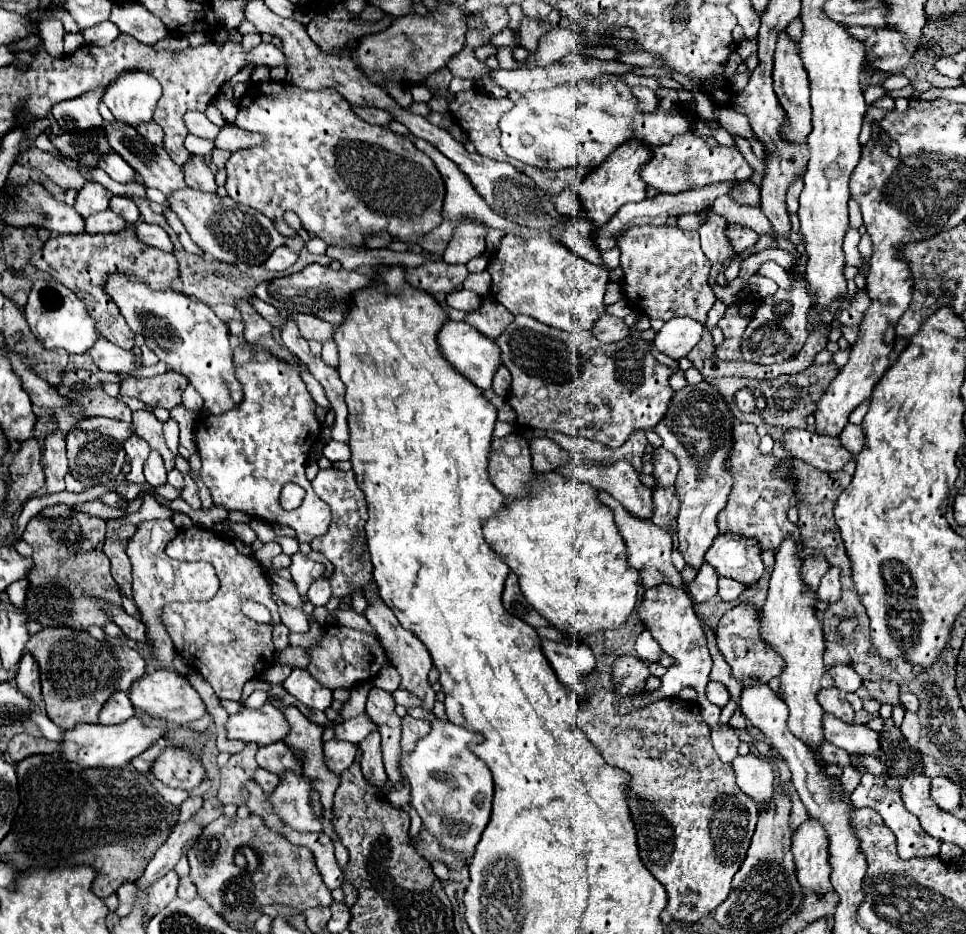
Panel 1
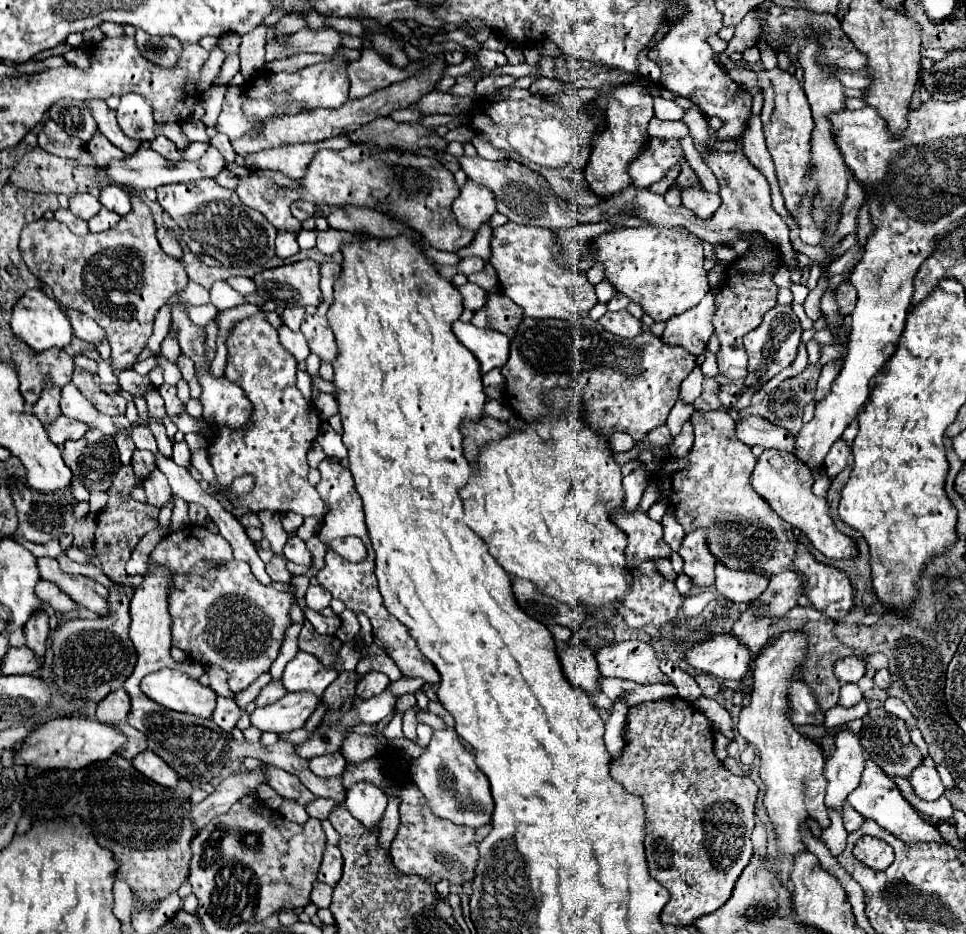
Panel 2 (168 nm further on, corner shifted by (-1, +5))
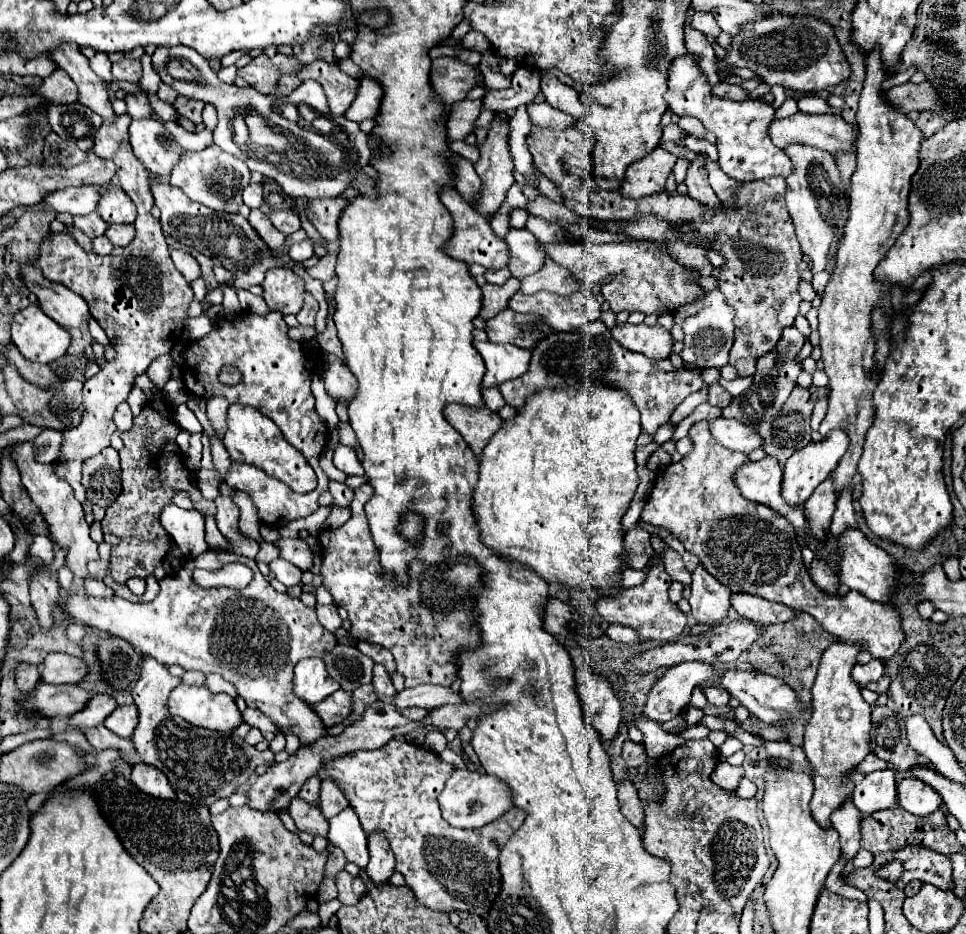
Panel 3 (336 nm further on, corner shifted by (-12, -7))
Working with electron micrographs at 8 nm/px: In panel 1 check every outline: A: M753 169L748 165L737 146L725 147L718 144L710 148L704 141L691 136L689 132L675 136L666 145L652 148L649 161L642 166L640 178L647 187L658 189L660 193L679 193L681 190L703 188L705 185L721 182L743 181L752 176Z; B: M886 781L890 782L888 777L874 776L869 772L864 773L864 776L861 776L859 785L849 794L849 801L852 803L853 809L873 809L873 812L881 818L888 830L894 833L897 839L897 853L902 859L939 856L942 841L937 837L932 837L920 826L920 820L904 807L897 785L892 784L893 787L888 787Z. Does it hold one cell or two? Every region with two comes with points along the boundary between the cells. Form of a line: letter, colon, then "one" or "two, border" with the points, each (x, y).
A: one
B: one

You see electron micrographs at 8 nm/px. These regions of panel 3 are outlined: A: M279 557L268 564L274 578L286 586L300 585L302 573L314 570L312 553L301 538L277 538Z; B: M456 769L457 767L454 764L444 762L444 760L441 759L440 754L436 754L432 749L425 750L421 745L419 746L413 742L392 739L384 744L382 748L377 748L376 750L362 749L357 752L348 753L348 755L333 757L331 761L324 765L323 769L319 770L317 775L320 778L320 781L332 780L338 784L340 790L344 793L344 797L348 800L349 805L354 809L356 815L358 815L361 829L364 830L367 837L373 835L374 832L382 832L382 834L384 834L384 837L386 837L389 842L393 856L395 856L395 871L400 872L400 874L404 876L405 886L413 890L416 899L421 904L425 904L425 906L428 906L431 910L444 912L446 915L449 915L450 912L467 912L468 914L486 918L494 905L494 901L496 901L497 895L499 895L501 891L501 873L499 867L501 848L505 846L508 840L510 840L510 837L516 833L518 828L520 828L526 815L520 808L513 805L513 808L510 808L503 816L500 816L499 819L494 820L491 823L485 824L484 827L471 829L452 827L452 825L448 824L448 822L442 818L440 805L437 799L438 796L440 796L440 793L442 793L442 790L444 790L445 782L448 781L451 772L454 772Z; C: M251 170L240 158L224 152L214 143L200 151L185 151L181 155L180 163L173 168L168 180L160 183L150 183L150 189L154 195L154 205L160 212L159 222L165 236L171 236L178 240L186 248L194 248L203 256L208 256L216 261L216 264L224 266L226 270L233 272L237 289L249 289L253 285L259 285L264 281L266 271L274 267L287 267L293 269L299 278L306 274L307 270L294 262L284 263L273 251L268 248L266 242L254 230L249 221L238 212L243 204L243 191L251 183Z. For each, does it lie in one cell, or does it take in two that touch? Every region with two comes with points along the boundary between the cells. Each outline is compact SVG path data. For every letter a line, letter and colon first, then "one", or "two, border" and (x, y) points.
A: two, border (279, 557), (291, 561), (302, 571)
B: one
C: two, border (168, 180), (171, 185), (178, 187), (198, 203), (202, 203), (216, 211), (237, 213)

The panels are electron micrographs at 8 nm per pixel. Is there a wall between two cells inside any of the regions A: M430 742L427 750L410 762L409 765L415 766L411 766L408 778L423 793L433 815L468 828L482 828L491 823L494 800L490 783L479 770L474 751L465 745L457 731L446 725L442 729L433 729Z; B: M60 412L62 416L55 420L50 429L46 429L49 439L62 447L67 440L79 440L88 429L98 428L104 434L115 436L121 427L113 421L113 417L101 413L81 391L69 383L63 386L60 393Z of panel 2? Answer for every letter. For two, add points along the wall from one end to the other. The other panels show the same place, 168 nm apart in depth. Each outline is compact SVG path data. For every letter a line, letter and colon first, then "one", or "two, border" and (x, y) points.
A: one
B: two, border (62, 415), (64, 414), (83, 421), (89, 427)

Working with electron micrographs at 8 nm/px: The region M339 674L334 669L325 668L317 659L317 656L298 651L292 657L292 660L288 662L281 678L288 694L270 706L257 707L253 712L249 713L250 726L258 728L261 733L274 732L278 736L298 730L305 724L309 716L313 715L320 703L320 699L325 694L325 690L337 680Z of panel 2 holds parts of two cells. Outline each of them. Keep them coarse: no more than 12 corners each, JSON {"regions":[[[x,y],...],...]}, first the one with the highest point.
{"regions":[[[298,651],[281,681],[288,693],[321,699],[339,674]],[[288,693],[249,713],[250,726],[280,736],[301,728],[319,703]]]}

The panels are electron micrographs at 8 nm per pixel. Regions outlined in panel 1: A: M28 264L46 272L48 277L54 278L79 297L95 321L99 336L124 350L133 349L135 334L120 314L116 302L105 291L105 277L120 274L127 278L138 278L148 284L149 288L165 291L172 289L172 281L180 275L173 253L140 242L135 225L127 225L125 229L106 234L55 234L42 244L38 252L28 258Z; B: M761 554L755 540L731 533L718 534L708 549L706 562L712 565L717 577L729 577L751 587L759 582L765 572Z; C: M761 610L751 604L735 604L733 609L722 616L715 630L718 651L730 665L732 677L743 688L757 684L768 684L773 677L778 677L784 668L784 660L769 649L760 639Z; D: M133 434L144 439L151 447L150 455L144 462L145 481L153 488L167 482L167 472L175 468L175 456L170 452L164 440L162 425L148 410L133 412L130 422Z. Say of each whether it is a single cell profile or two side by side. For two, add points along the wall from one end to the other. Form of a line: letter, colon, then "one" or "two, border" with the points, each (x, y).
A: one
B: one
C: one
D: two, border (151, 450), (154, 449), (158, 453), (167, 471)

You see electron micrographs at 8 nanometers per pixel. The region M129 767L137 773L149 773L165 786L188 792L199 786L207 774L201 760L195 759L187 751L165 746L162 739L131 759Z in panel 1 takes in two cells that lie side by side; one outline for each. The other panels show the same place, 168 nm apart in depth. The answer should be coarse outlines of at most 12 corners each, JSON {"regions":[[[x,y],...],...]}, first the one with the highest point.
{"regions":[[[165,742],[149,745],[148,750],[129,761],[137,773],[148,774],[150,766],[165,748]],[[165,746],[149,774],[190,792],[206,778],[201,760]]]}

